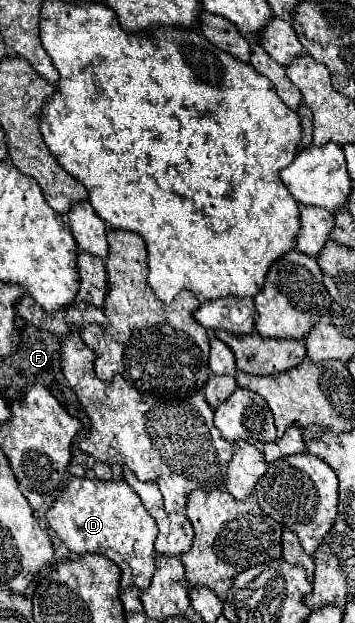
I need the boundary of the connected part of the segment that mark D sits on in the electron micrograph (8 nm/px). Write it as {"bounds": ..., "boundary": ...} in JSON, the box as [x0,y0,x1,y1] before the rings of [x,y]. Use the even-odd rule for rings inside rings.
{"bounds":[47,478,157,590],"boundary":[[[71,478],[47,512],[47,520],[65,546],[77,554],[101,554],[121,568],[121,588],[147,590],[155,574],[157,522],[147,514],[127,482]]]}

